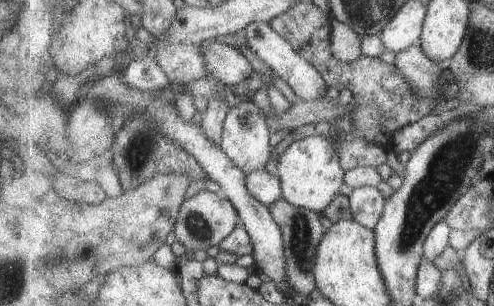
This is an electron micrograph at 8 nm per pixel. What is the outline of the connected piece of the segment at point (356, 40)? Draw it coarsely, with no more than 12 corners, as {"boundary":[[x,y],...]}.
{"boundary":[[332,19],[331,52],[341,62],[362,56],[362,36]]}

